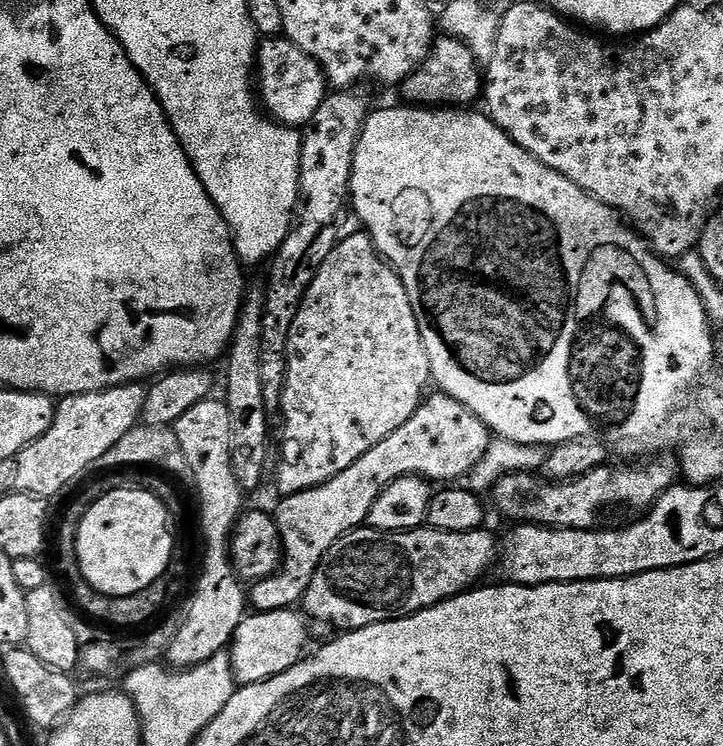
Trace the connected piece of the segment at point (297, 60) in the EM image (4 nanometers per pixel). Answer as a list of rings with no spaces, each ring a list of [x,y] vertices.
[[[264,38],[256,49],[258,65],[258,96],[277,124],[303,129],[318,114],[318,106],[330,95],[330,85],[322,66],[306,50],[287,38]]]

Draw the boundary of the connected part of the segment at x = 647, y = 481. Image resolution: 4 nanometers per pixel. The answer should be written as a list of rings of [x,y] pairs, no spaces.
[[[660,460],[640,462],[637,468],[605,466],[571,482],[553,482],[543,475],[516,472],[502,478],[490,493],[492,504],[517,525],[539,524],[546,528],[623,528],[648,515],[657,498],[678,480],[678,472]]]

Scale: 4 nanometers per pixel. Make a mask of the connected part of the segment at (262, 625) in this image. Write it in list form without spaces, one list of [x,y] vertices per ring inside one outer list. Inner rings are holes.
[[[287,608],[273,612],[253,611],[245,615],[230,643],[232,672],[236,675],[237,685],[257,684],[293,668],[306,652],[307,623],[309,621],[299,611]]]

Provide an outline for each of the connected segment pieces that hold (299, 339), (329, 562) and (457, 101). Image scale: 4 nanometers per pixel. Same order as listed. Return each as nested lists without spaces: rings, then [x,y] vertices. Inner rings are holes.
[[[357,230],[353,236],[345,235],[330,250],[330,258],[322,262],[302,306],[298,310],[298,318],[294,318],[294,326],[290,330],[290,342],[288,343],[288,369],[286,370],[286,386],[282,394],[282,417],[284,416],[284,445],[280,448],[280,456],[284,464],[276,468],[276,484],[280,487],[281,497],[290,494],[298,494],[302,490],[310,490],[346,470],[346,466],[354,466],[362,454],[366,454],[382,438],[390,438],[398,426],[402,426],[412,415],[420,409],[425,399],[424,387],[432,380],[430,370],[430,358],[426,354],[426,346],[422,342],[422,334],[418,330],[418,318],[414,318],[414,306],[410,306],[410,294],[406,294],[406,286],[396,269],[381,256],[380,251],[374,246],[374,242],[368,237],[367,232]]]
[[[361,526],[353,532],[347,532],[341,540],[334,542],[334,546],[330,546],[306,590],[302,608],[313,621],[316,619],[320,624],[333,624],[340,628],[336,630],[355,630],[387,620],[401,620],[477,587],[483,581],[480,579],[487,574],[488,567],[491,564],[493,567],[497,560],[498,540],[484,528],[469,532],[447,532],[421,526],[405,532],[383,532]]]
[[[441,35],[432,41],[430,54],[414,74],[399,85],[398,92],[412,106],[472,106],[482,96],[482,66],[474,58],[470,46],[453,36]]]

